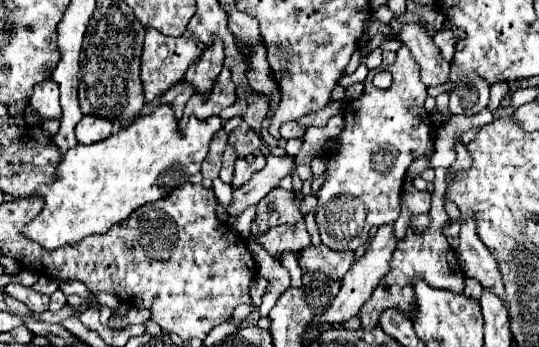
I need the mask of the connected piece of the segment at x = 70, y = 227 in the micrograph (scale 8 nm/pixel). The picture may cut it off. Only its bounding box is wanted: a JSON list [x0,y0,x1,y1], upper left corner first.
[21,105,225,249]

